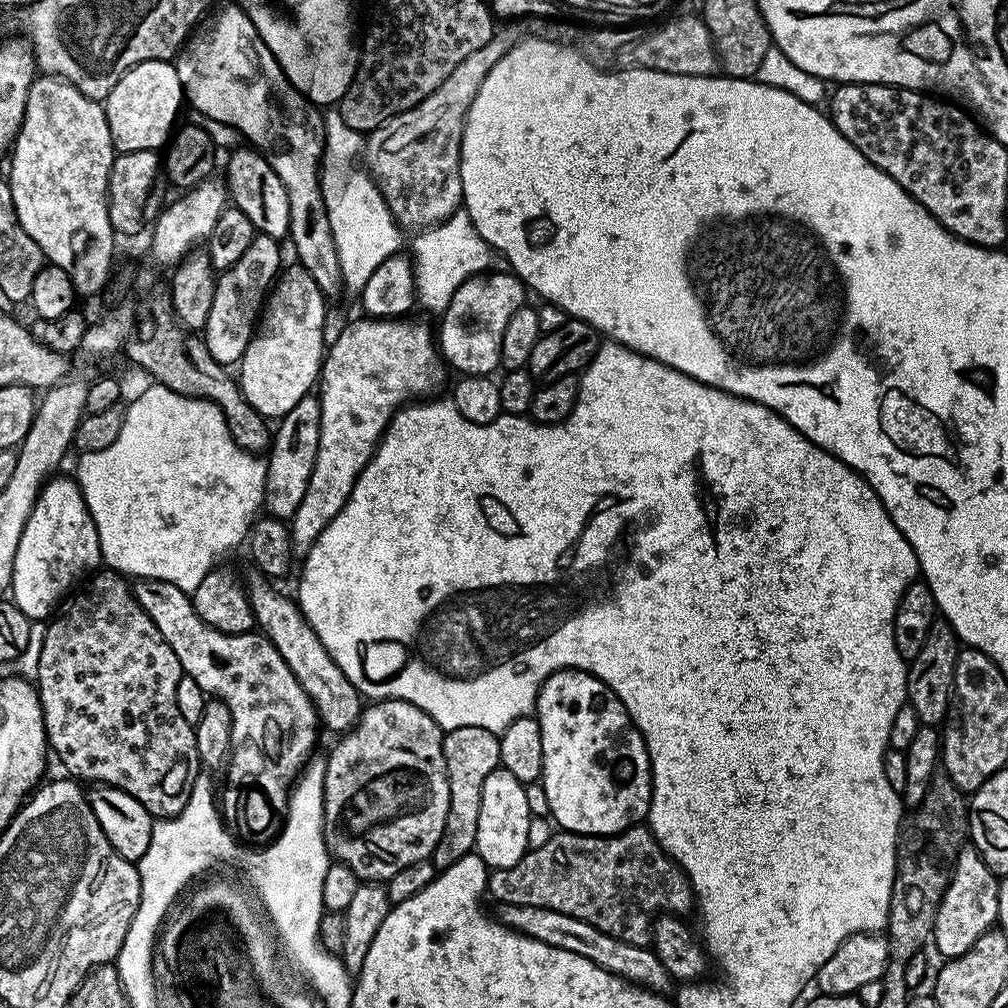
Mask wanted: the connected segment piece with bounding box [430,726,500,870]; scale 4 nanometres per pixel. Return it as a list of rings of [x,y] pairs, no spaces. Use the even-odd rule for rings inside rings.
[[[482,726],[449,728],[444,732],[444,757],[446,778],[450,782],[450,810],[446,814],[446,826],[438,846],[434,846],[430,857],[438,870],[455,868],[459,860],[465,859],[475,849],[478,838],[478,813],[482,807],[482,782],[495,768],[500,767],[500,738],[497,733],[482,730]]]

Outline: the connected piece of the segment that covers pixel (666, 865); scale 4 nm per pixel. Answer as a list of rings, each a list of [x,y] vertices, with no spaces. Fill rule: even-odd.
[[[633,826],[627,828],[625,832],[616,832],[613,836],[584,836],[581,832],[565,832],[563,830],[553,831],[549,841],[544,846],[537,848],[529,847],[528,853],[514,866],[509,868],[494,868],[488,874],[487,891],[493,896],[493,901],[502,904],[525,904],[526,906],[542,906],[550,910],[558,910],[558,914],[570,914],[570,918],[582,918],[582,922],[590,922],[594,930],[602,930],[602,934],[610,934],[610,938],[618,938],[622,942],[630,942],[639,948],[645,947],[653,939],[652,922],[661,914],[685,914],[693,911],[694,893],[692,883],[688,880],[688,875],[681,872],[677,866],[664,852],[664,848],[656,841],[656,836],[651,828],[647,826]]]

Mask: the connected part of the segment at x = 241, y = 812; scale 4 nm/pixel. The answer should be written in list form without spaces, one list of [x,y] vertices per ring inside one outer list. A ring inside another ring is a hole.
[[[137,579],[132,584],[132,592],[150,622],[158,626],[158,634],[162,634],[170,650],[178,654],[181,673],[194,678],[194,682],[198,682],[198,686],[202,686],[202,690],[209,697],[226,702],[232,723],[232,755],[226,773],[228,772],[228,780],[232,785],[225,790],[224,800],[222,796],[222,819],[225,825],[234,829],[235,835],[241,841],[244,839],[246,843],[252,844],[248,846],[267,845],[277,835],[288,811],[290,789],[298,773],[313,755],[318,715],[312,700],[306,690],[302,690],[298,678],[294,678],[290,666],[286,666],[282,654],[278,654],[278,650],[268,641],[267,636],[255,631],[226,634],[214,630],[206,622],[202,622],[202,618],[198,618],[191,595],[178,590],[178,586],[170,582]]]

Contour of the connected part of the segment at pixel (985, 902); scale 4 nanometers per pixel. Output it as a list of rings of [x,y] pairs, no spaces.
[[[965,846],[960,849],[958,858],[952,867],[952,875],[948,877],[948,885],[942,894],[942,902],[938,906],[938,914],[934,918],[932,940],[934,948],[941,952],[941,957],[951,958],[966,954],[982,934],[986,934],[998,920],[998,894],[1000,880],[996,873],[986,866],[977,848]]]

